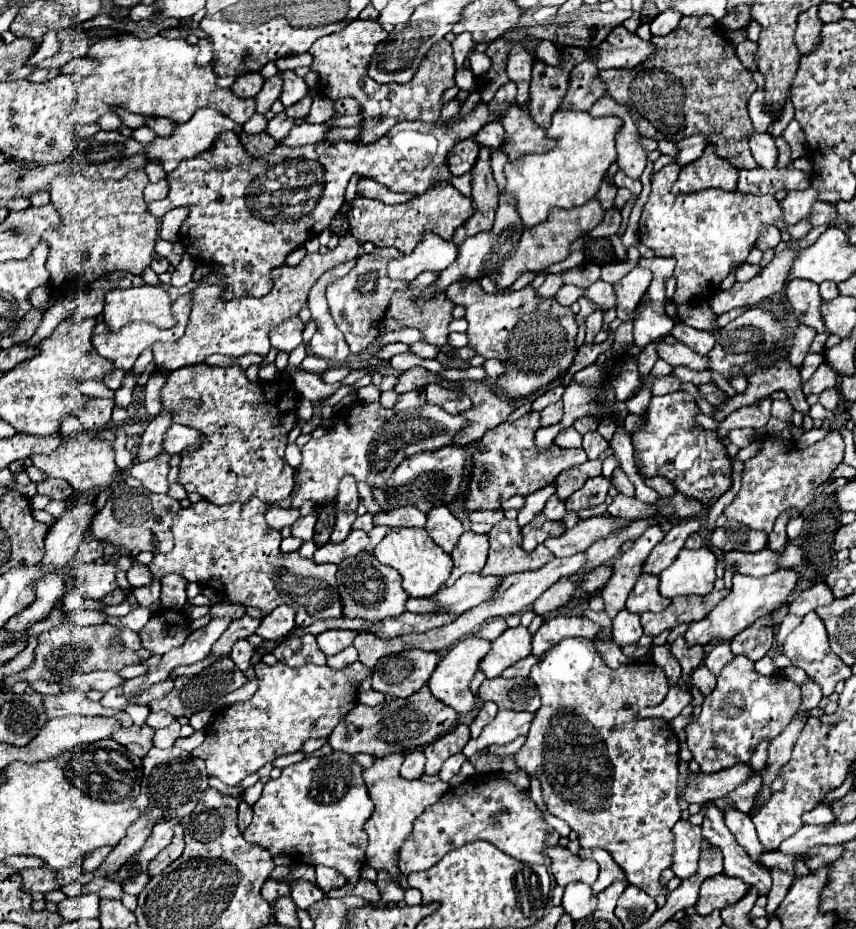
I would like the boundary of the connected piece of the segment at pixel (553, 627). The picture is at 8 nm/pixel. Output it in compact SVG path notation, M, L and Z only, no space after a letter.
M582 615L554 617L554 619L542 623L542 627L534 633L534 637L532 637L532 655L542 657L542 653L552 649L558 641L562 641L566 637L594 639L598 635L598 631L600 631L600 627L596 623L592 623L590 619L582 617Z

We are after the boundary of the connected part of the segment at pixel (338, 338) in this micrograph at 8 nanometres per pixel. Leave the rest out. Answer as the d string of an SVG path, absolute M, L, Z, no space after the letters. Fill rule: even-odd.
M354 259L346 261L342 265L336 265L334 269L330 269L328 273L324 273L318 279L318 283L312 287L312 291L308 295L308 309L312 313L312 321L316 323L316 333L310 339L310 349L312 349L312 355L322 357L330 363L344 363L346 357L350 355L350 351L348 351L348 345L346 345L340 329L336 327L336 323L328 311L324 291L332 281L344 277L354 265L356 265Z

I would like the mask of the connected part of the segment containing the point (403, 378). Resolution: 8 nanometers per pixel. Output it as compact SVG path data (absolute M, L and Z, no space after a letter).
M414 367L414 369L404 371L404 373L398 377L398 383L396 383L394 389L396 389L398 393L406 393L406 391L424 387L426 383L442 383L443 381L444 380L439 378L438 375L426 371L424 367Z

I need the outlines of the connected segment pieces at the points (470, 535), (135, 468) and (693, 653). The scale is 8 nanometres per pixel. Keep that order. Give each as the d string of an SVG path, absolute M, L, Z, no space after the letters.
M466 531L456 549L452 551L452 573L446 581L446 585L452 585L460 575L464 573L474 573L474 571L482 571L484 563L488 557L488 537L486 535L478 535L474 531Z
M164 451L154 459L132 465L130 475L140 479L142 485L152 493L168 493L168 471L170 471L170 455Z
M680 635L671 645L670 650L672 655L678 660L682 668L682 679L692 689L692 703L700 705L702 703L702 695L698 695L698 691L692 687L691 672L702 663L704 658L704 647L696 645L688 647L685 638Z

